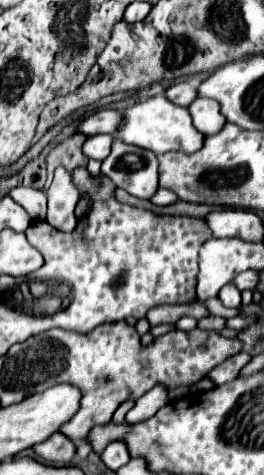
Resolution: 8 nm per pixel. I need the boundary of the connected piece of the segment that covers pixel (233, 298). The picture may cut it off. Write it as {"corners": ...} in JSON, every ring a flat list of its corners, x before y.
{"corners":[[234,282,226,284,226,286,220,290,218,298,222,300,222,304,224,304,226,308,238,308,238,306,240,306,240,290,234,286]]}

